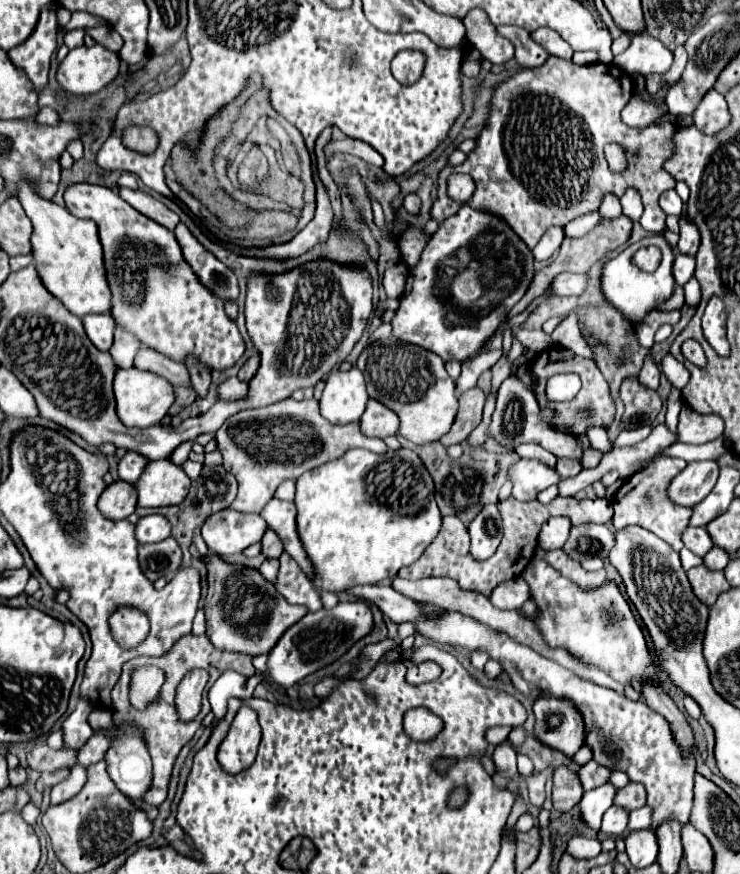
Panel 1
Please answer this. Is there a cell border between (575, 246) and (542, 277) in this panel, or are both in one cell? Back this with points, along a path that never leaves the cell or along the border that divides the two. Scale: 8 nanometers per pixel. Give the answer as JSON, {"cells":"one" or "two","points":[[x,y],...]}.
{"cells":"one","points":[[547,271]]}

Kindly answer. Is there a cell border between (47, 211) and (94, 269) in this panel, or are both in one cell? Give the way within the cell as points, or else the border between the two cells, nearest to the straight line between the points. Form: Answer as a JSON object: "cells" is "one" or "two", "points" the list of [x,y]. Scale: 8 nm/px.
{"cells":"one","points":[[96,261]]}

